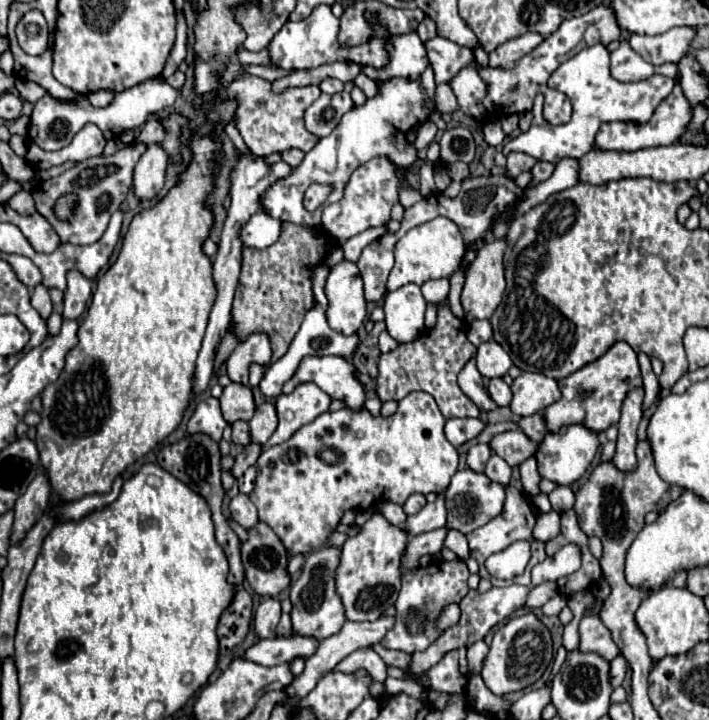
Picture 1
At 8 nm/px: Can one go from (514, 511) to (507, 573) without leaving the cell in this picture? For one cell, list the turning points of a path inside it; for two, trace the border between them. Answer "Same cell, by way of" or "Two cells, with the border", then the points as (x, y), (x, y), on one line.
Two cells, with the border (490, 556), (505, 550), (513, 542), (518, 542), (519, 540), (528, 540), (531, 543)

